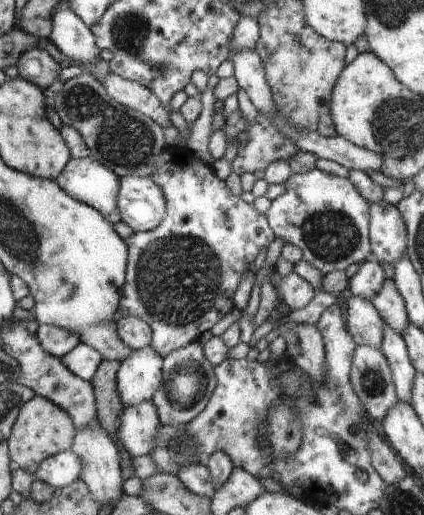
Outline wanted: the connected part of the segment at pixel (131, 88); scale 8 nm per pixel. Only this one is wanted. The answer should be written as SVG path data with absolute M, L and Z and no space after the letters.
M112 72L102 79L101 84L104 85L112 98L120 102L120 105L143 113L160 125L162 129L172 125L172 121L170 121L171 111L166 111L162 107L162 103L159 103L158 97L152 93L151 89L135 81L122 79Z

